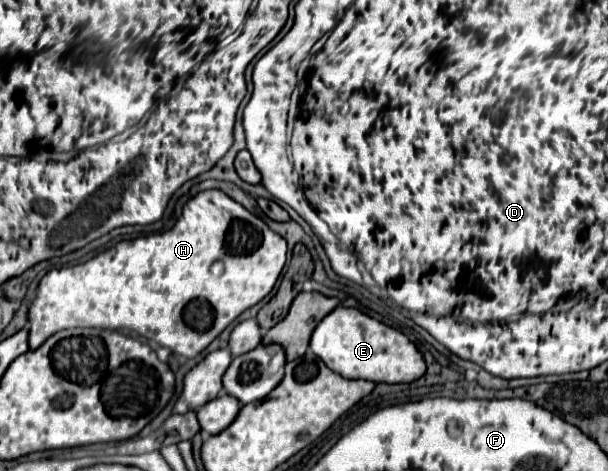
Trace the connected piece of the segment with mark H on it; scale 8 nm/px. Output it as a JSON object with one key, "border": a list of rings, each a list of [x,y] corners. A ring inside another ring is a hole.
{"border":[[[218,188],[212,190],[204,190],[198,192],[194,198],[190,198],[184,206],[184,214],[180,216],[180,220],[176,222],[176,226],[168,232],[162,234],[152,234],[152,236],[142,236],[136,240],[122,240],[118,242],[114,248],[82,262],[76,266],[66,266],[60,270],[50,270],[42,280],[40,280],[40,288],[36,294],[36,300],[30,306],[28,318],[30,318],[30,350],[36,350],[44,340],[48,340],[52,334],[66,330],[66,328],[78,328],[78,326],[92,326],[92,328],[104,328],[104,330],[134,330],[140,336],[154,340],[160,346],[170,348],[176,356],[186,356],[186,358],[196,358],[216,336],[222,334],[222,330],[232,324],[244,310],[252,308],[254,304],[258,304],[266,294],[270,294],[270,290],[274,288],[282,268],[286,264],[286,240],[282,240],[282,236],[278,236],[276,232],[272,232],[264,220],[260,220],[258,216],[254,216],[252,212],[248,212],[242,204],[238,204],[236,200],[232,200],[228,194],[224,194]]]}

